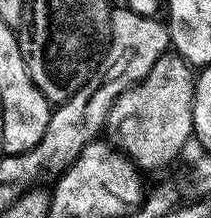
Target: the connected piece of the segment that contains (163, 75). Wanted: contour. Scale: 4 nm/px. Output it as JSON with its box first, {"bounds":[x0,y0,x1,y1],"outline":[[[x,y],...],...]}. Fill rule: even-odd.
{"bounds":[103,53,195,172],"outline":[[[166,53],[151,65],[151,73],[113,102],[103,128],[108,142],[142,172],[165,167],[185,147],[193,134],[195,71],[176,53]]]}

